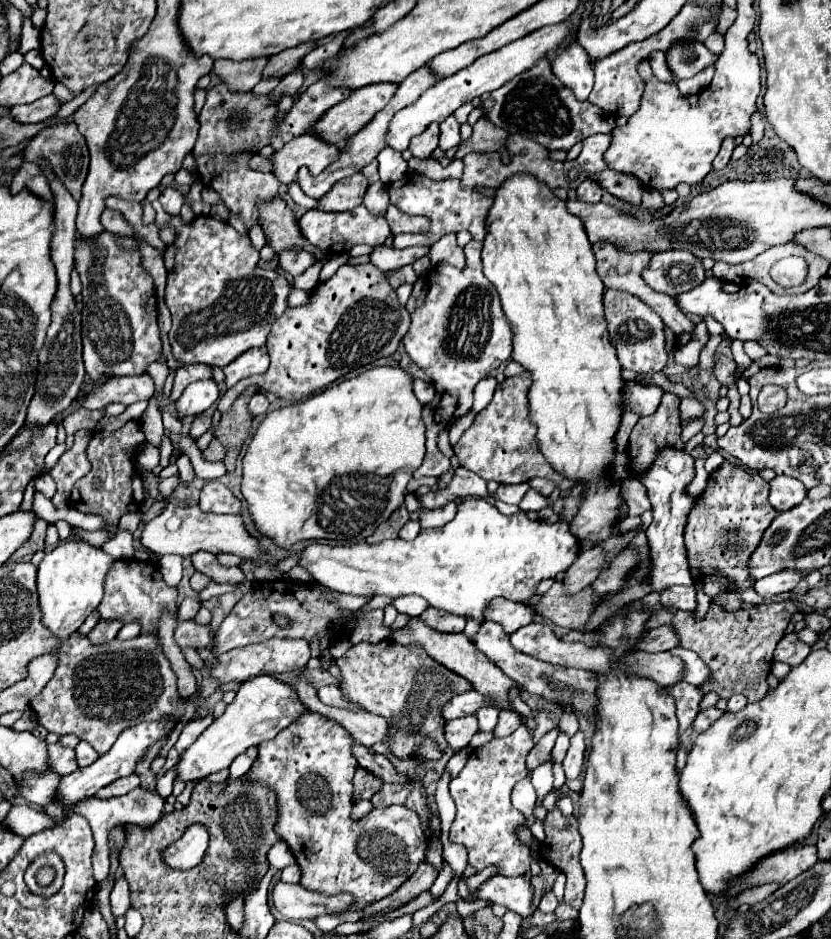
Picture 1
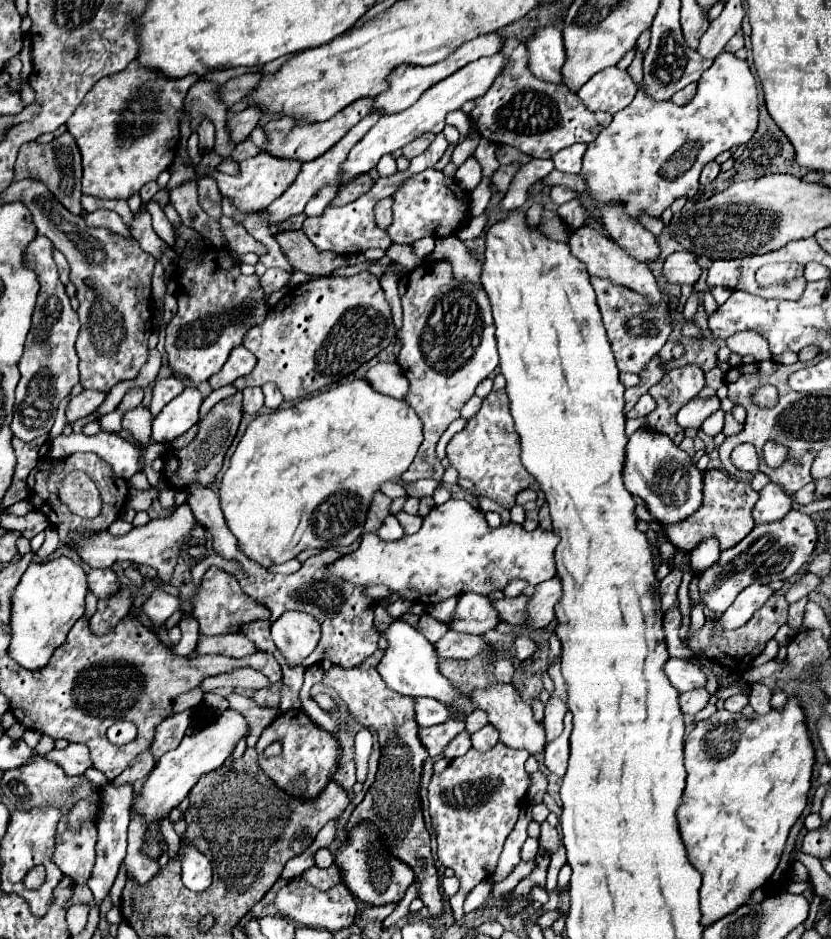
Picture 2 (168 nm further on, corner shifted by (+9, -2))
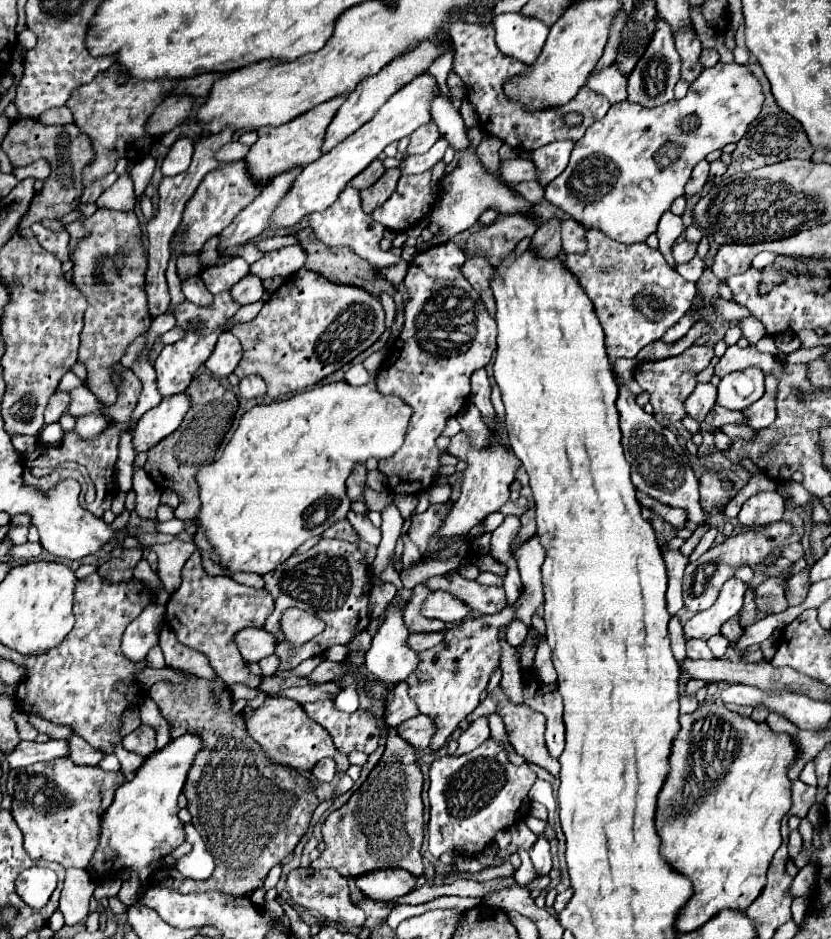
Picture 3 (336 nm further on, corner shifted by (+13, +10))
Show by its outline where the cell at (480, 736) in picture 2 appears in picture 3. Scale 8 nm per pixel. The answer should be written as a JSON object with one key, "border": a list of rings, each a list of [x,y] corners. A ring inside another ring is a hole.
{"border":[[[479,717],[479,719],[471,721],[469,727],[463,731],[455,755],[469,753],[469,751],[477,749],[487,739],[489,739],[489,721],[487,721],[487,717]]]}

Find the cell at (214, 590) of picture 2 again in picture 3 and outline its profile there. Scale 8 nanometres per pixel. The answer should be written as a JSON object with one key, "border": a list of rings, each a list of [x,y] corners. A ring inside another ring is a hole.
{"border":[[[193,553],[187,559],[181,579],[181,587],[165,605],[165,625],[175,631],[179,643],[203,653],[225,685],[245,683],[249,687],[257,687],[259,677],[247,671],[245,659],[237,645],[233,645],[233,635],[243,627],[263,627],[267,615],[273,611],[273,597],[265,589],[241,585],[227,575],[209,575],[203,569],[199,553]]]}

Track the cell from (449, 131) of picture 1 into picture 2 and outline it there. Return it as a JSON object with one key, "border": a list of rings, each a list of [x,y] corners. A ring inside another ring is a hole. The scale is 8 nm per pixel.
{"border":[[[439,133],[439,135],[435,137],[433,145],[429,145],[429,149],[427,149],[423,155],[411,159],[411,165],[409,165],[407,171],[403,171],[403,173],[397,171],[397,173],[393,173],[393,175],[389,175],[389,177],[381,177],[381,179],[373,185],[373,189],[371,189],[369,193],[365,193],[363,197],[359,197],[359,199],[353,201],[353,203],[347,203],[347,205],[343,205],[343,207],[331,207],[331,209],[325,211],[321,217],[307,217],[305,223],[303,223],[305,235],[313,241],[313,245],[317,245],[317,249],[333,251],[333,253],[339,253],[339,255],[357,255],[357,253],[363,253],[363,251],[373,249],[373,247],[381,247],[381,249],[391,247],[393,241],[389,239],[387,231],[381,231],[381,229],[375,225],[375,217],[373,217],[373,207],[375,207],[375,203],[377,203],[379,199],[383,199],[383,197],[391,197],[391,195],[401,187],[401,183],[407,181],[409,177],[413,177],[413,175],[429,169],[429,167],[433,167],[433,165],[443,157],[445,149],[447,149],[447,141],[445,141],[443,133]]]}

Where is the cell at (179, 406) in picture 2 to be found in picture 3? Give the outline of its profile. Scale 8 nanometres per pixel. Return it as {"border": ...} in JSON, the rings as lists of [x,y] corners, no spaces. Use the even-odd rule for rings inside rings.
{"border":[[[183,391],[173,397],[163,399],[157,407],[147,411],[137,421],[137,429],[133,433],[135,451],[147,451],[157,441],[161,441],[163,437],[173,433],[181,425],[185,413],[189,411],[189,405],[191,405],[189,395]]]}

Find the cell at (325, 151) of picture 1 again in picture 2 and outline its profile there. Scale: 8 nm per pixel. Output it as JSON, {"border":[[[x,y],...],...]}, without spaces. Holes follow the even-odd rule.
{"border":[[[261,151],[257,157],[239,163],[239,175],[225,175],[219,171],[209,171],[209,175],[217,181],[221,195],[233,201],[233,205],[237,207],[237,217],[233,221],[241,223],[243,217],[253,215],[257,211],[263,211],[271,201],[275,201],[295,181],[299,169],[301,169],[301,165],[297,161],[275,159],[269,153]]]}

